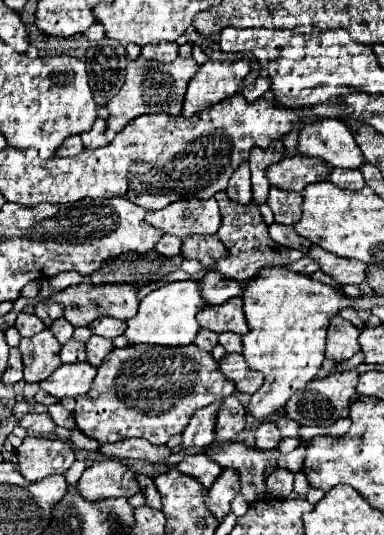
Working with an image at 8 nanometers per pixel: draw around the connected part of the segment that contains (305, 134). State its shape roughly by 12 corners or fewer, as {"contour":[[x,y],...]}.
{"contour":[[335,119],[307,125],[297,151],[331,167],[359,169],[365,157]]}

